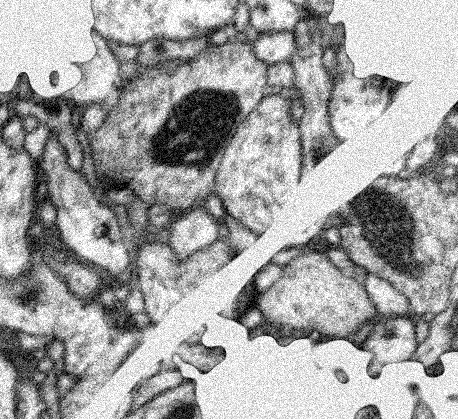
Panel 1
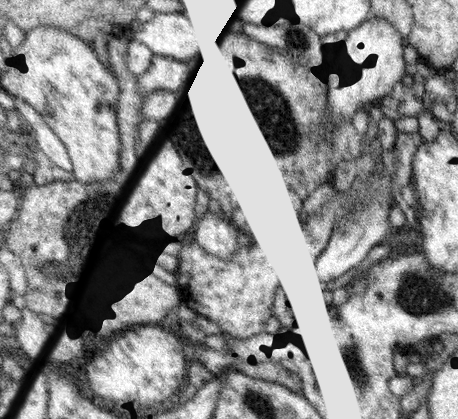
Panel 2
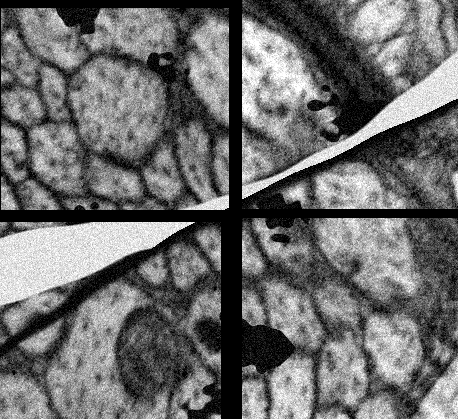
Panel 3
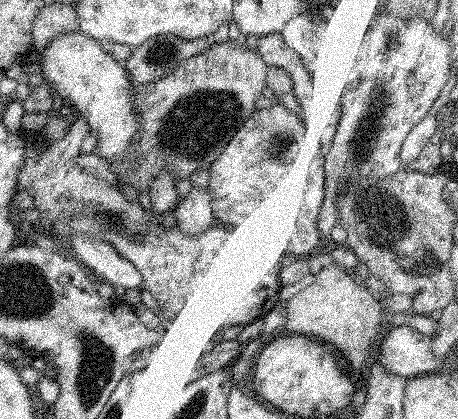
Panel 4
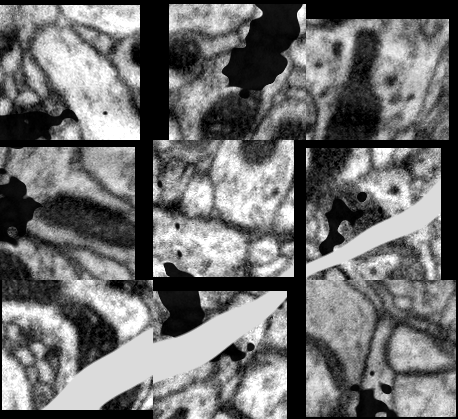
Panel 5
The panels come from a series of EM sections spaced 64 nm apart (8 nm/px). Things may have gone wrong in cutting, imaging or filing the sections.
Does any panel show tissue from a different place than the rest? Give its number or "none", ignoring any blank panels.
3

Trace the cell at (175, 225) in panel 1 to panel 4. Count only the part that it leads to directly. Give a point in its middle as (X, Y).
(192, 217)

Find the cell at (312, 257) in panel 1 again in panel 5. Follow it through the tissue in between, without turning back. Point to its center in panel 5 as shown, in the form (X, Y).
(320, 305)

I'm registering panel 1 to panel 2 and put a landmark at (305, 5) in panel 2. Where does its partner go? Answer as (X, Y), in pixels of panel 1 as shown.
(150, 17)

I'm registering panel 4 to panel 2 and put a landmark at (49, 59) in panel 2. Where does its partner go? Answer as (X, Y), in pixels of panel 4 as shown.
(403, 54)

